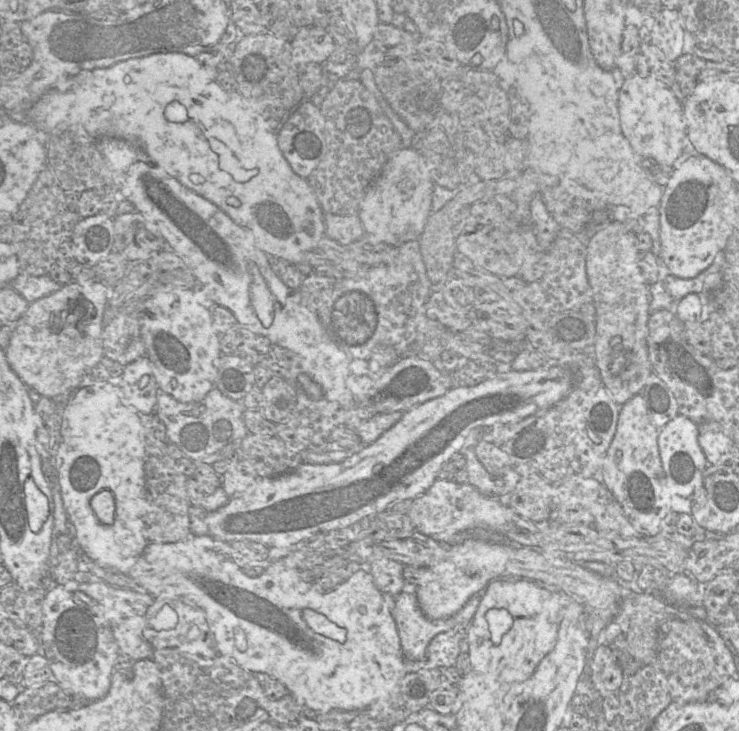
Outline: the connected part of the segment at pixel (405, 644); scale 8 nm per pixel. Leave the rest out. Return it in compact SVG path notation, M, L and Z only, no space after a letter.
M414 588L404 589L396 598L391 610L400 638L402 652L408 660L423 660L427 655L427 647L431 639L439 633L455 629L465 619L472 619L480 603L482 594L475 594L455 614L439 619L430 620L421 611Z

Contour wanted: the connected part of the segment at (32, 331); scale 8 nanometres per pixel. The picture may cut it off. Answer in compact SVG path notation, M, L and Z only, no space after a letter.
M94 280L94 282L76 282L72 281L69 284L63 285L63 287L41 299L38 299L29 306L23 316L14 324L13 334L9 345L5 349L7 361L12 370L19 376L24 384L29 389L34 389L41 396L48 397L50 399L66 398L70 396L75 390L77 390L82 382L87 377L88 373L96 367L99 363L103 354L103 313L108 304L110 288L100 280Z

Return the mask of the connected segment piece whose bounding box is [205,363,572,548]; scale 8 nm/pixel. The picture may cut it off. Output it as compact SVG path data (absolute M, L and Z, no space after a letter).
M553 363L539 369L497 373L477 386L451 388L443 396L404 412L402 418L376 441L363 445L342 462L303 462L285 474L257 478L244 493L229 498L218 510L206 513L208 535L228 543L247 540L261 543L268 548L287 548L314 534L352 526L398 501L414 499L426 492L439 478L442 464L452 454L461 450L466 437L474 428L516 423L528 416L542 413L562 400L571 388L572 375L568 368Z

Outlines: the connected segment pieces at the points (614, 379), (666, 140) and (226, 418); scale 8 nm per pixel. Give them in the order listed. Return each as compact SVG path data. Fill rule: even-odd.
M612 221L598 230L588 240L586 247L586 273L596 310L596 336L593 344L595 364L603 386L619 406L641 392L651 372L647 349L648 318L651 313L649 310L650 285L646 284L640 270L637 235L627 229L624 223Z
M638 73L619 78L619 117L622 135L634 152L656 163L674 168L677 159L684 152L687 136L683 101L670 89L656 80L640 76Z
M216 387L196 403L181 403L160 393L155 407L155 415L164 423L168 440L192 461L207 460L227 445L239 443L249 433L243 420L244 411L241 401L230 399Z

